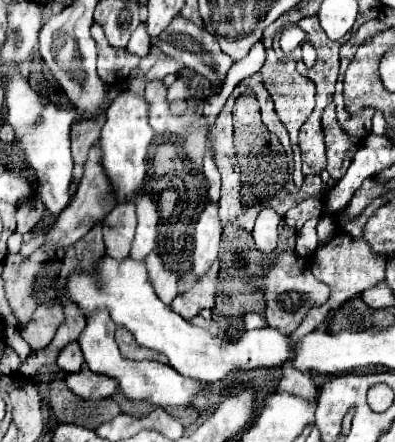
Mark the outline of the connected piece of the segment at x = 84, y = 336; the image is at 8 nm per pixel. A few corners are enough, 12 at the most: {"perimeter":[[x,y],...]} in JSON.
{"perimeter":[[107,309],[87,315],[77,343],[89,369],[129,401],[191,407],[209,383],[161,361],[125,359]]}

